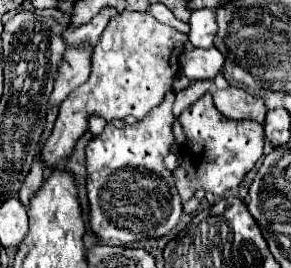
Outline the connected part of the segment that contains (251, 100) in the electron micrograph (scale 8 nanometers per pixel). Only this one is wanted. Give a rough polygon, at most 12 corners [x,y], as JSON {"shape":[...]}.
{"shape":[[228,87],[212,89],[222,115],[264,123],[262,99]]}

